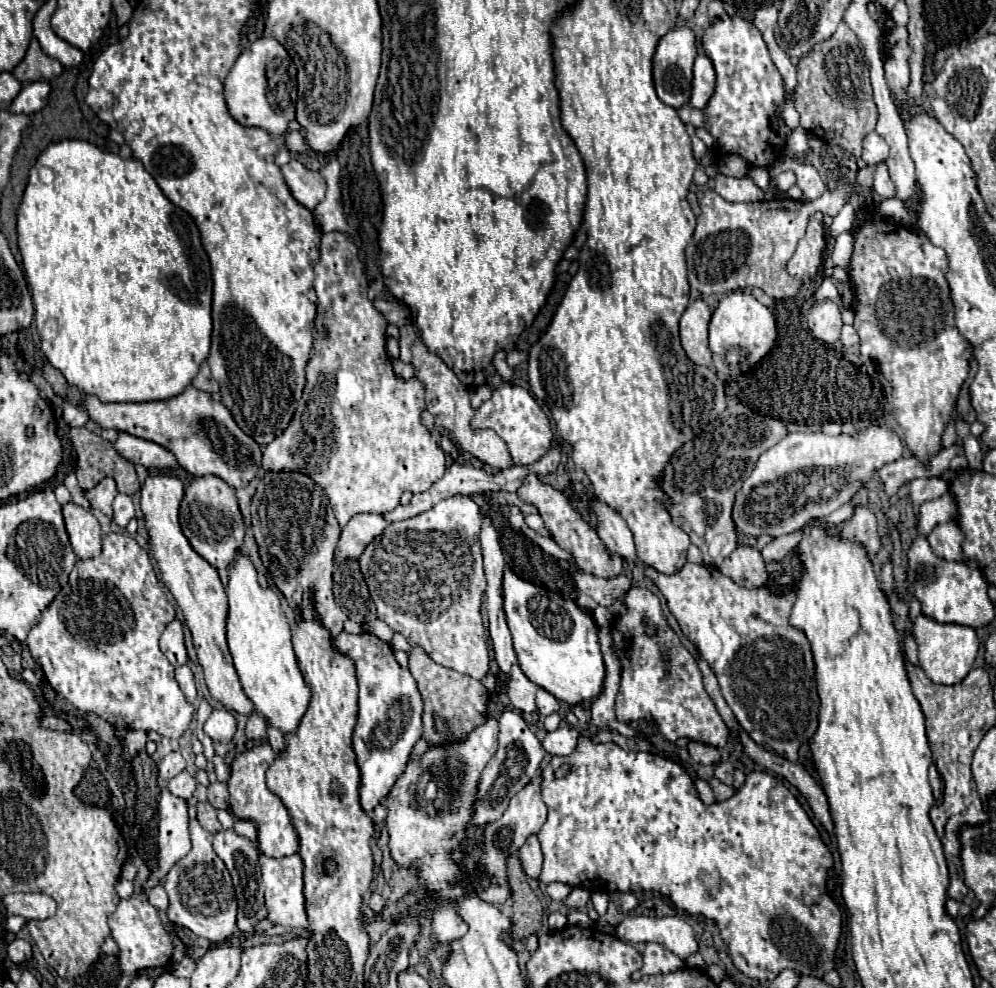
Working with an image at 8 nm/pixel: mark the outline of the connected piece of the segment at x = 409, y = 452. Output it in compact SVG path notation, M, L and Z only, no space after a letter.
M330 232L330 234L322 234L322 246L320 246L320 260L318 264L314 266L314 272L316 272L316 278L314 278L314 290L318 294L318 316L316 316L316 334L314 334L314 350L312 350L312 358L306 366L306 388L304 388L304 394L302 394L302 400L298 404L298 410L292 418L292 422L288 424L288 428L284 430L282 434L282 446L280 446L280 452L278 456L272 458L272 448L266 446L262 448L262 466L264 470L274 470L274 472L280 472L280 470L298 470L298 472L304 472L308 476L314 478L316 484L320 484L324 488L324 492L328 494L330 498L330 504L334 508L334 516L338 520L340 526L346 526L346 522L356 516L356 514L362 514L362 512L378 512L378 514L386 514L390 510L394 510L400 502L400 496L410 490L410 492L426 492L436 480L442 478L444 470L446 470L446 462L444 462L444 452L442 448L438 446L438 442L434 440L432 432L422 424L422 412L426 410L426 400L424 400L424 394L426 394L426 388L422 386L422 382L418 382L418 378L410 378L410 380L402 380L400 376L394 374L392 370L392 362L386 354L386 326L388 326L388 320L372 306L372 302L368 300L368 280L366 280L366 274L364 274L364 264L358 260L358 252L356 252L356 246L352 242L350 236L346 234L340 234L340 232Z

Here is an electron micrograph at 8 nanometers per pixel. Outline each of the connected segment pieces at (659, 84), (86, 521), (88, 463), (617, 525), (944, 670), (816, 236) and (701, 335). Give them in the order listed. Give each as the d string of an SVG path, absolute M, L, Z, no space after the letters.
M688 26L682 28L672 28L668 30L656 48L656 54L652 58L652 76L654 76L654 88L658 98L672 106L672 108L680 108L688 102L690 98L690 90L692 90L692 66L694 66L694 58L696 58L696 36Z
M68 502L62 506L62 514L64 514L64 522L66 522L66 530L70 536L70 544L76 552L78 558L92 558L98 556L102 546L102 530L98 520L84 510L82 506Z
M72 428L70 430L70 440L72 440L72 448L76 450L78 454L78 460L76 460L76 478L78 478L78 484L82 490L90 490L94 488L98 482L102 482L104 478L114 478L116 480L116 486L118 486L118 492L120 494L136 494L140 490L140 482L138 482L138 476L136 476L136 470L134 470L134 464L128 462L126 458L122 458L108 440L100 438L98 434L86 430L86 428Z
M596 498L592 500L592 508L600 518L600 526L598 526L598 536L602 538L602 542L614 550L614 554L618 554L620 558L638 564L638 556L636 556L636 548L632 542L632 532L628 530L628 526L624 524L624 520L606 504L598 502Z
M918 616L914 620L914 640L918 644L920 666L934 684L952 686L962 682L972 670L978 654L978 638L974 628L960 624L938 624L926 616Z
M816 212L810 216L810 224L806 228L804 238L798 242L798 248L788 262L788 274L792 274L798 280L812 280L822 266L822 252L824 252L826 240L824 240L824 226L822 226L822 214Z
M696 300L692 302L680 318L680 340L686 356L700 366L712 366L712 352L708 348L708 322L712 308Z

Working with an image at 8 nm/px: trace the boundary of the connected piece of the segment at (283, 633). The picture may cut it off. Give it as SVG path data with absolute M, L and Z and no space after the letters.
M240 552L234 564L228 568L226 594L226 638L242 688L254 702L256 712L260 712L270 726L276 726L282 732L294 732L308 708L310 688L304 684L304 678L298 670L290 642L290 626L280 600L268 586L266 576L254 568L250 556L244 552Z

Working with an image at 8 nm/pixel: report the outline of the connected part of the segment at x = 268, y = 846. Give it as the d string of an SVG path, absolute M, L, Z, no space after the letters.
M262 742L260 746L254 746L254 748L238 754L232 764L230 778L228 778L228 790L230 790L232 814L238 820L250 820L256 824L260 852L266 856L272 856L272 858L282 858L282 856L292 856L298 852L300 838L292 824L288 808L274 792L268 790L268 786L264 782L264 774L268 770L268 766L274 762L274 758L276 758L276 754L268 742Z

